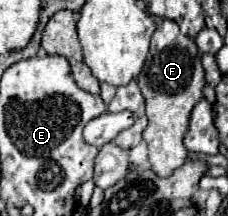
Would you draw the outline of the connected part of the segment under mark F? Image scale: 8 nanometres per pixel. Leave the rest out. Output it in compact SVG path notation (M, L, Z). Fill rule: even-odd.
M163 21L151 39L151 51L145 59L145 67L137 77L139 89L147 103L149 125L143 131L143 139L149 147L151 171L157 177L171 177L177 167L187 161L187 149L183 137L189 131L189 119L193 107L203 99L205 71L201 65L201 53L195 41L181 33L175 21Z

